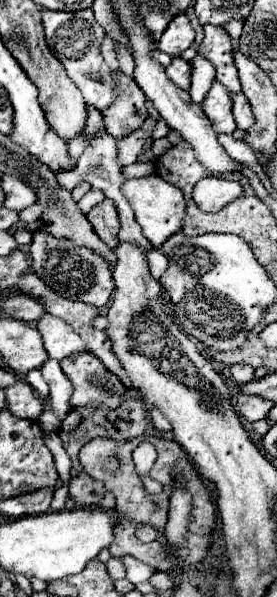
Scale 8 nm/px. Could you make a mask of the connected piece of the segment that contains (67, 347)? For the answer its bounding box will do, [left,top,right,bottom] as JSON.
[38,313,90,361]

